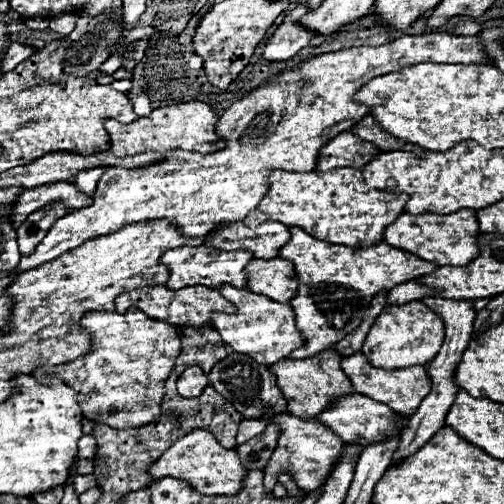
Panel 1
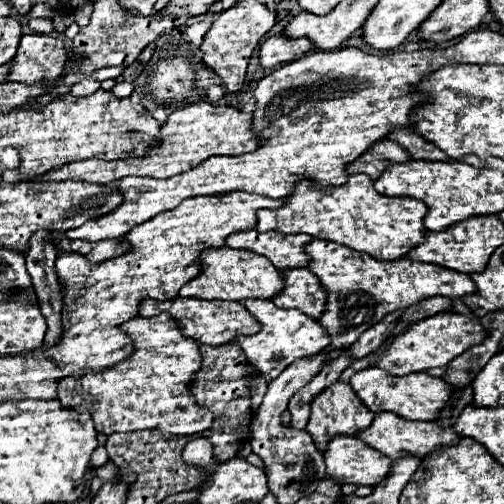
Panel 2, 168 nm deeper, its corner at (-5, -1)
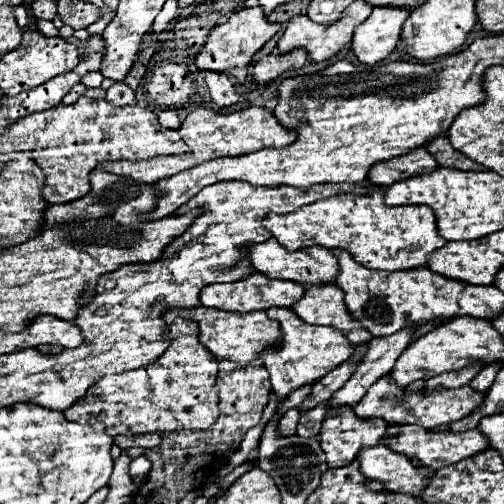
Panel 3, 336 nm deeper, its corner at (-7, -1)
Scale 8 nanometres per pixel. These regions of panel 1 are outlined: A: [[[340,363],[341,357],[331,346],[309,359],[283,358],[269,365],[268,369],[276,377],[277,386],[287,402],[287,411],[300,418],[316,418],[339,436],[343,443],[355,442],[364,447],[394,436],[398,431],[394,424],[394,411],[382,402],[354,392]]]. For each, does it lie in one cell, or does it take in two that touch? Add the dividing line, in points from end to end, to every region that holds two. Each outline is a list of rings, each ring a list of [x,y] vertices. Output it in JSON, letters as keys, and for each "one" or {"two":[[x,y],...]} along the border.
{"A":{"two":[[353,392],[337,397],[316,417]]}}

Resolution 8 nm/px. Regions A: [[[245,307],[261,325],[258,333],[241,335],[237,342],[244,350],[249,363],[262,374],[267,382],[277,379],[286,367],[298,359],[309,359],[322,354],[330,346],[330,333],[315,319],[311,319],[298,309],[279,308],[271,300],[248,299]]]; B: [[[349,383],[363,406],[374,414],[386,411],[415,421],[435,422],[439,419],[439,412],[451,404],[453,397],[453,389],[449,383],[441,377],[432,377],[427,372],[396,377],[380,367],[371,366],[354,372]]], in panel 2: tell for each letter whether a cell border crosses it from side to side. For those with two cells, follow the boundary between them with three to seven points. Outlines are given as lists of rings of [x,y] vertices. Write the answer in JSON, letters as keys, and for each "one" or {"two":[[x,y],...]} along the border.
{"A":"one","B":"one"}

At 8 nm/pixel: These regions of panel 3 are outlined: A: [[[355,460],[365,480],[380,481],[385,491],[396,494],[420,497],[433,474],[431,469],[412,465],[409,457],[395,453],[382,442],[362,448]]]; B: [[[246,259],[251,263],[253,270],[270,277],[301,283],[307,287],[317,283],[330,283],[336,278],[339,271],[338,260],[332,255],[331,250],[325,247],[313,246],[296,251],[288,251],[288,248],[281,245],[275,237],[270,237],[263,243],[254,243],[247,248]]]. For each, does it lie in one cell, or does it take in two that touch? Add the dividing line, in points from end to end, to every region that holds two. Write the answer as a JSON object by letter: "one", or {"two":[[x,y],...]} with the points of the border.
{"A":"one","B":"one"}

